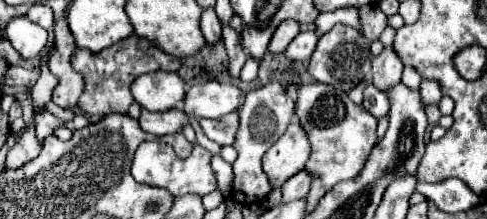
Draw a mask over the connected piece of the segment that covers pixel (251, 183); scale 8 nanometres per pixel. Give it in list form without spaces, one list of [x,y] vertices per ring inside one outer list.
[[[275,79],[263,87],[247,93],[247,99],[245,99],[243,107],[239,109],[239,129],[237,129],[235,143],[233,143],[233,147],[239,153],[237,161],[233,163],[233,173],[235,173],[233,197],[235,197],[235,201],[255,201],[255,199],[269,195],[271,189],[269,189],[269,181],[267,181],[265,173],[261,171],[261,157],[265,155],[265,149],[269,149],[281,137],[281,133],[285,133],[293,115],[295,115],[295,103],[285,93],[281,83]]]

